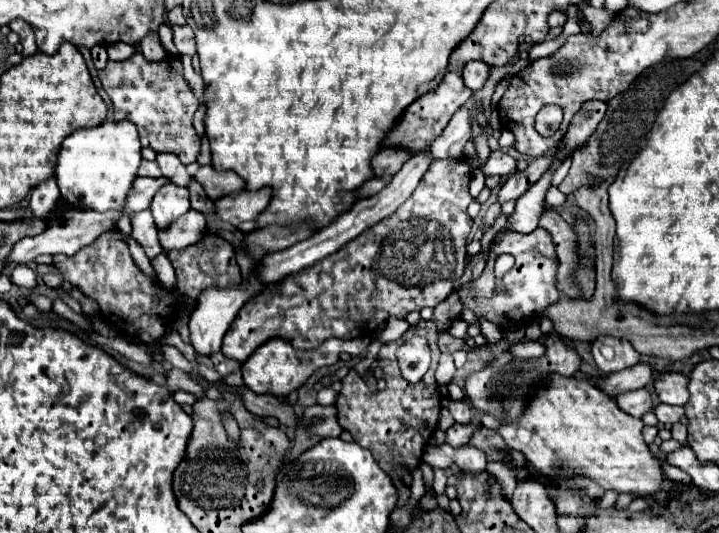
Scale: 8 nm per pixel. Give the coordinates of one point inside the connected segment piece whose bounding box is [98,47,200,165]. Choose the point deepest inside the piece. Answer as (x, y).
(155, 96)

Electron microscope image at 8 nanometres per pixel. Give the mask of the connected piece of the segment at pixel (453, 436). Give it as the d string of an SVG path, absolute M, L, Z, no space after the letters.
M456 423L454 427L450 427L446 431L446 443L452 445L454 449L464 447L464 445L468 445L468 441L470 441L474 431L478 431L476 425L460 425L460 423Z

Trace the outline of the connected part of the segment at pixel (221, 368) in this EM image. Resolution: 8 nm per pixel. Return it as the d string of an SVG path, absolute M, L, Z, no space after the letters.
M218 351L218 353L210 355L210 359L212 359L214 369L216 369L216 371L218 371L222 377L226 377L228 373L232 373L234 369L238 369L238 367L240 367L240 363L238 363L238 361L234 361L234 359L226 357L222 351Z

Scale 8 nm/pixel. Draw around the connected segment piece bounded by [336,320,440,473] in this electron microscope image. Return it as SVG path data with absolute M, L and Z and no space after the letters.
M421 320L417 325L410 327L403 339L407 340L417 335L426 337L430 343L430 349L432 349L430 369L418 383L412 385L412 383L406 383L406 379L402 379L398 363L394 361L400 341L392 341L392 343L384 343L378 353L378 359L386 359L384 363L378 363L378 367L384 373L386 389L370 391L370 387L366 387L364 379L360 375L356 375L354 369L350 369L346 373L346 377L342 379L342 391L336 399L338 419L340 419L342 427L352 433L352 437L358 445L362 445L364 449L368 449L372 453L376 463L386 473L394 473L396 465L400 465L404 469L414 469L420 465L422 451L428 445L428 439L432 437L432 433L436 431L436 423L438 423L438 415L440 415L440 391L438 391L438 383L434 379L440 349L436 345L438 331L436 331L434 321Z

